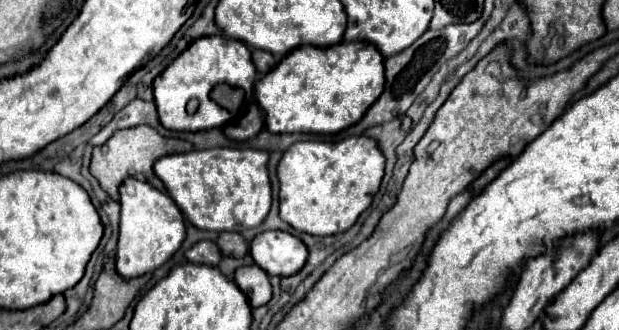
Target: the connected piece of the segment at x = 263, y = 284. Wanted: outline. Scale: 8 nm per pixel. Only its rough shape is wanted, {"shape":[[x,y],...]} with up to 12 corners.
{"shape":[[257,265],[239,267],[233,275],[249,305],[271,299],[267,273]]}

